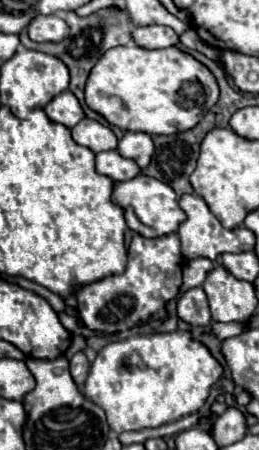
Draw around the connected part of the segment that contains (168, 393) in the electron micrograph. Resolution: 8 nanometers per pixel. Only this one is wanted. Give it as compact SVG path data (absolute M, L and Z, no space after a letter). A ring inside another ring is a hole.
M166 332L166 334L148 334L148 336L132 336L122 342L106 344L96 360L90 366L88 378L82 386L82 394L86 400L92 400L106 412L108 426L120 434L124 430L142 430L142 428L158 428L162 424L176 422L188 414L198 412L210 388L222 376L222 366L212 358L206 346L192 340L190 332Z

